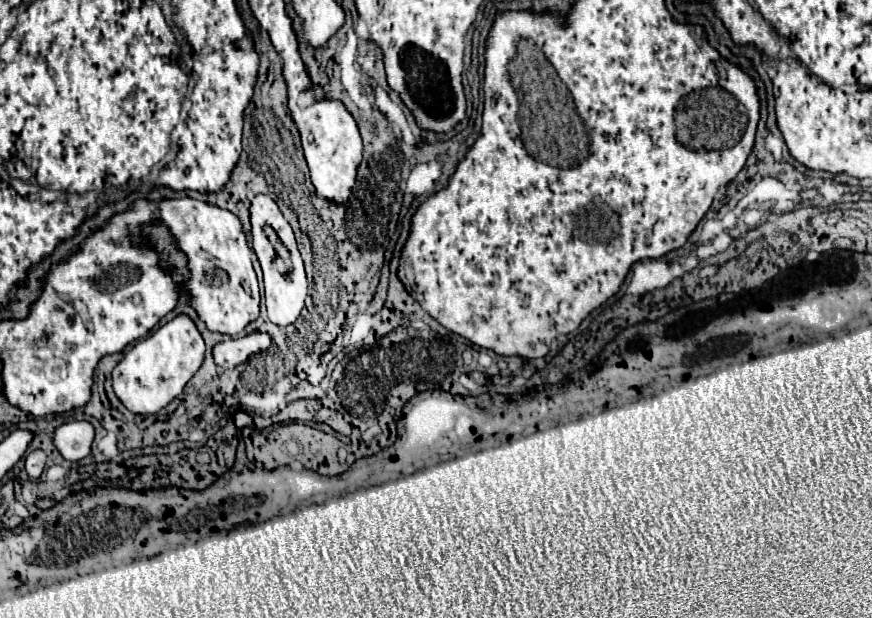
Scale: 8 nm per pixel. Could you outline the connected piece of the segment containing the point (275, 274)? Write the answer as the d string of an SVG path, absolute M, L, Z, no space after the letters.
M256 196L250 204L250 224L252 224L252 248L260 260L263 272L265 304L274 314L285 314L293 323L304 308L304 298L308 290L304 262L296 248L294 232L286 218L282 216L278 204L270 196Z

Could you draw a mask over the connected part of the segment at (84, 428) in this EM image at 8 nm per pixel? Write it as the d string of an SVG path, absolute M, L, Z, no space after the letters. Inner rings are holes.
M66 422L54 432L54 444L66 460L80 460L90 454L94 428L88 422Z

